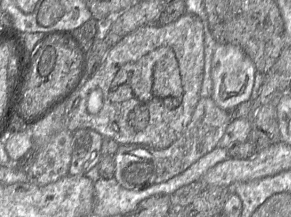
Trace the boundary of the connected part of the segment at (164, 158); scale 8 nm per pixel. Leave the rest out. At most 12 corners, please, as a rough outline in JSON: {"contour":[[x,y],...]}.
{"contour":[[201,98],[168,148],[119,145],[114,178],[131,190],[166,182],[214,150],[231,121]]}

